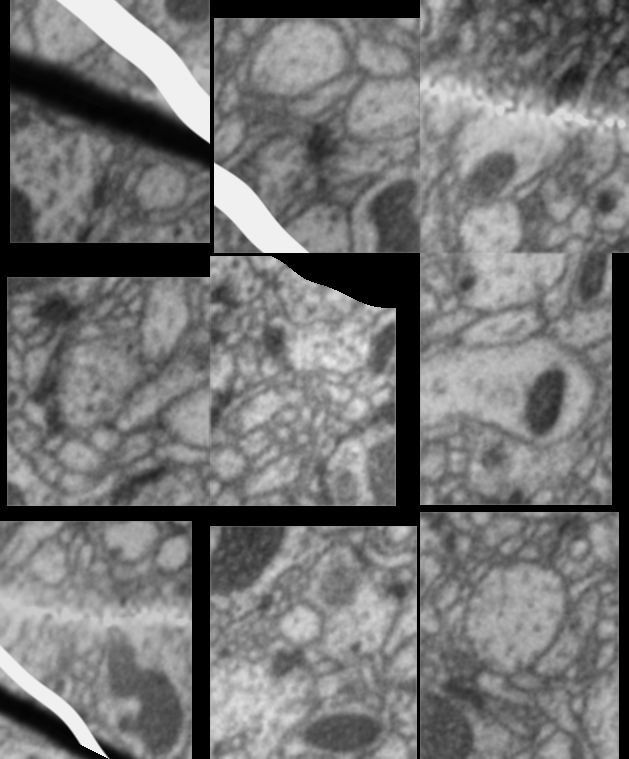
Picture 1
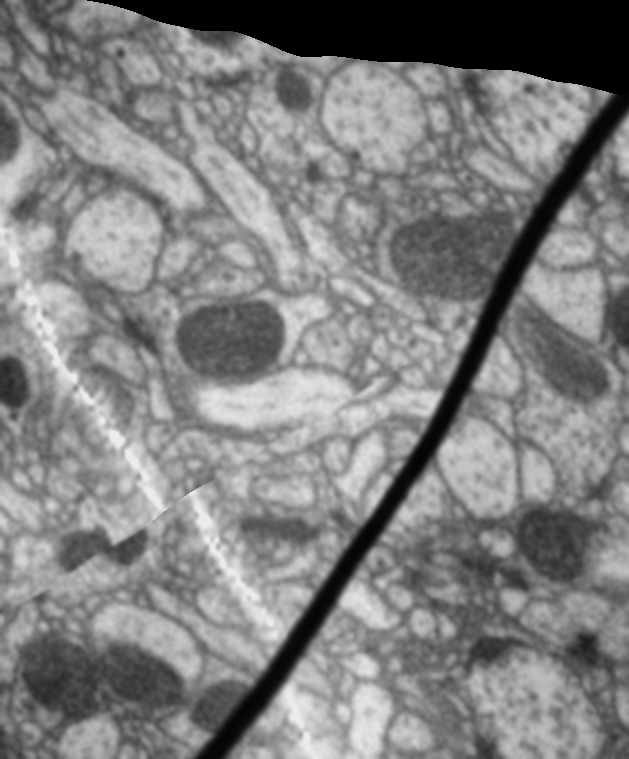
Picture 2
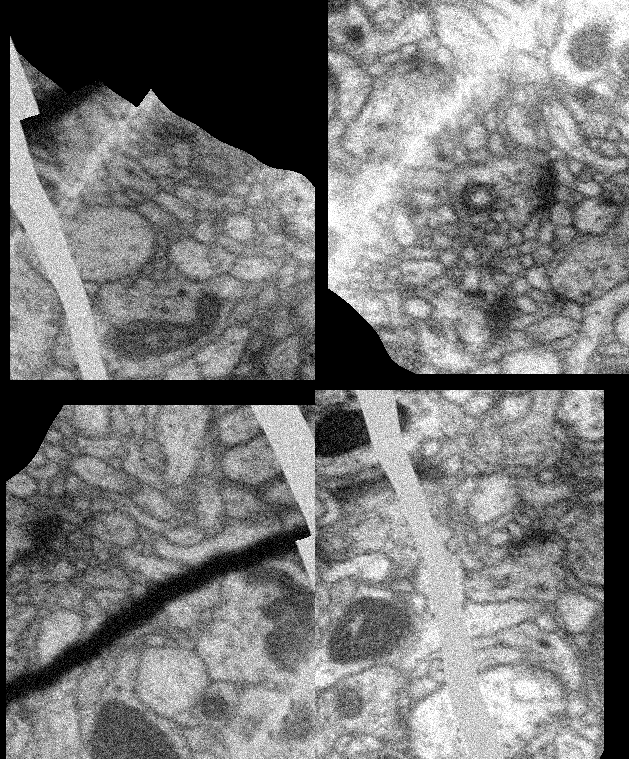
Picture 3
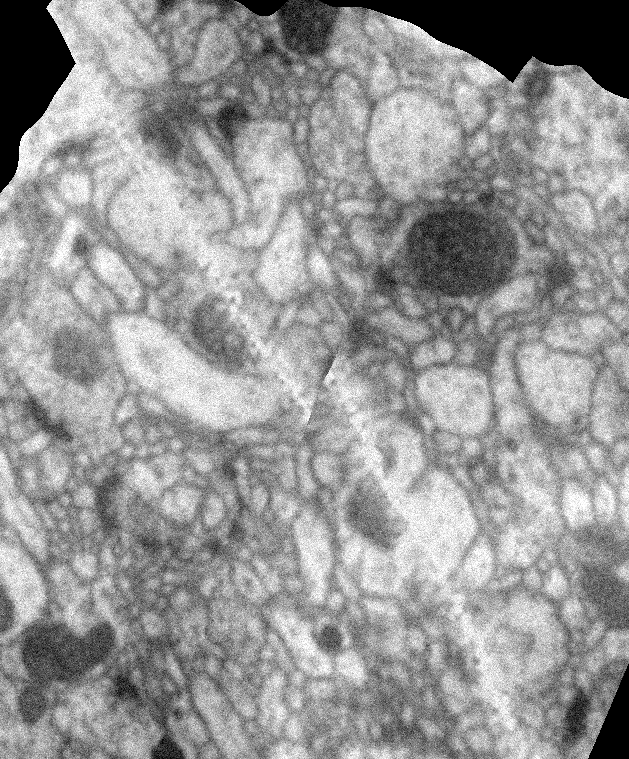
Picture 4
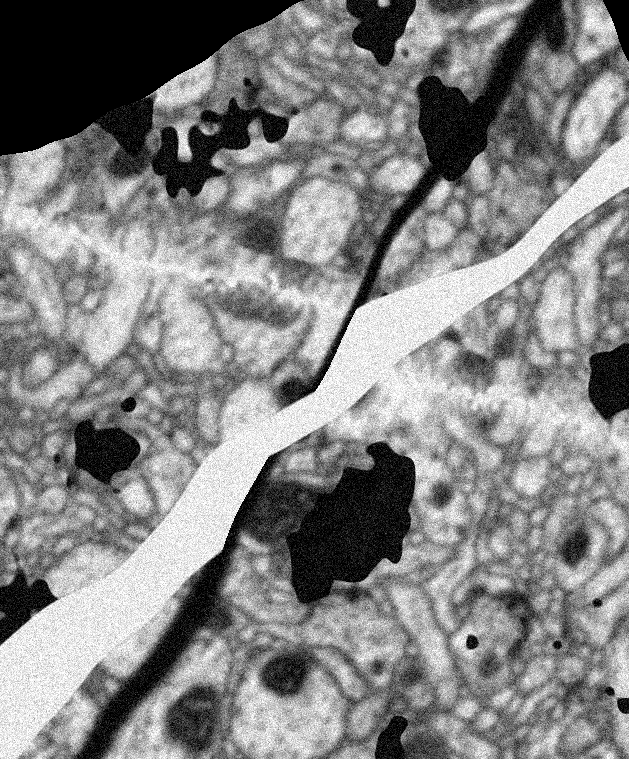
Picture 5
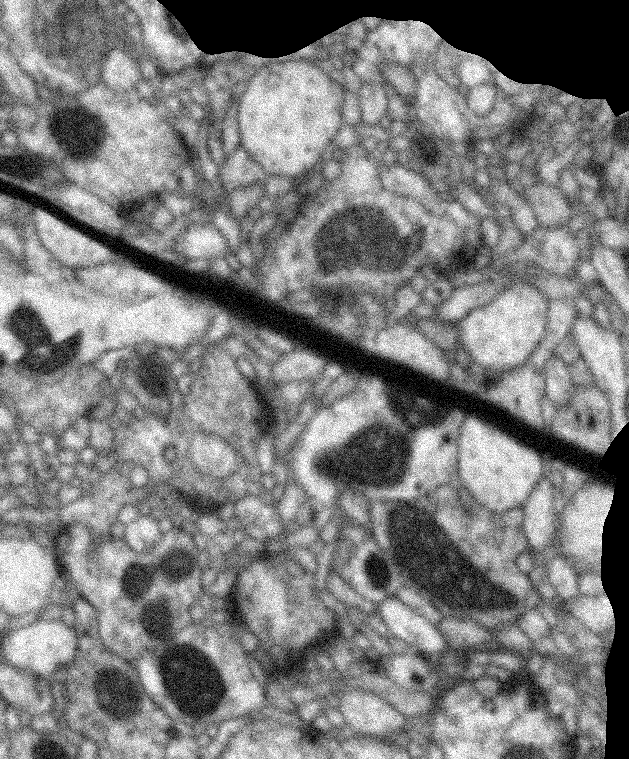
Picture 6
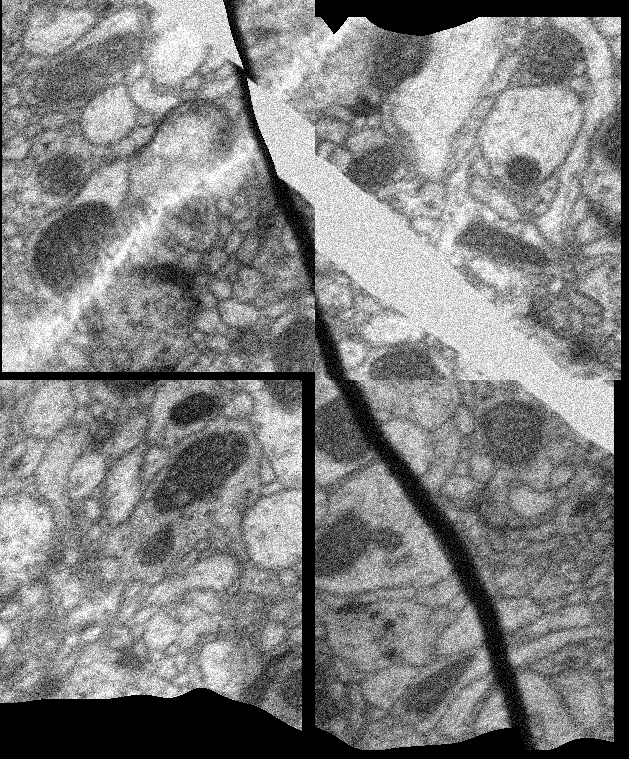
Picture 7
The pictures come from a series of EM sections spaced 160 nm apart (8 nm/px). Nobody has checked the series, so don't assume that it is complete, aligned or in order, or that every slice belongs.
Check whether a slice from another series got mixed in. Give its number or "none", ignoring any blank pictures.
none

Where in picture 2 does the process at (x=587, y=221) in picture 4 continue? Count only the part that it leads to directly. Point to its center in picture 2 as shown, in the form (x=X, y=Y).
(x=505, y=176)

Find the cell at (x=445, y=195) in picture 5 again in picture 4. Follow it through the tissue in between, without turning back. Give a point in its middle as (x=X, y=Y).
(x=296, y=634)

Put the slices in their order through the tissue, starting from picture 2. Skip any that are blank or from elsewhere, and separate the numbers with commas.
2, 4, 1, 6, 7, 3, 5

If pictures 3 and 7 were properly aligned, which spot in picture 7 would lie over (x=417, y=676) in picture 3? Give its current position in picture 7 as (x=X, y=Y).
(x=16, y=230)

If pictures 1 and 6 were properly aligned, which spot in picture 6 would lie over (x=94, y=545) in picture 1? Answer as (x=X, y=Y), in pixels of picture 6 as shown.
(x=264, y=466)

